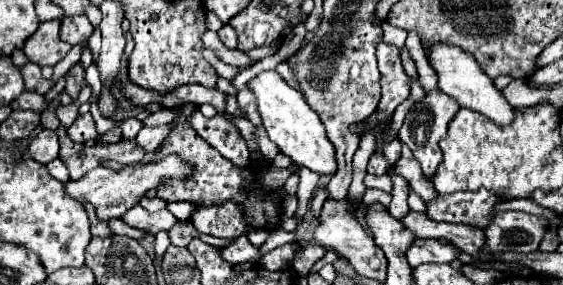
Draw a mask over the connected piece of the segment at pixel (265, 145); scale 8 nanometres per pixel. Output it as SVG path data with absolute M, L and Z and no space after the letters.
M263 126L255 127L255 135L259 144L260 152L265 159L272 161L280 151L276 144L268 138L265 131L266 130Z

